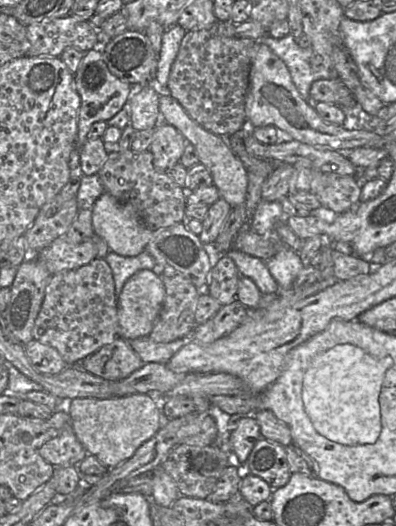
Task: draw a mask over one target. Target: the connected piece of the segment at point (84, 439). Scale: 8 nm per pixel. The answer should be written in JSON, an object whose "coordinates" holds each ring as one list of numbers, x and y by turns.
{"coordinates":[[148,394,108,399,77,398,66,403,71,425,87,454,95,456,108,469,131,458,163,425,160,402]]}

